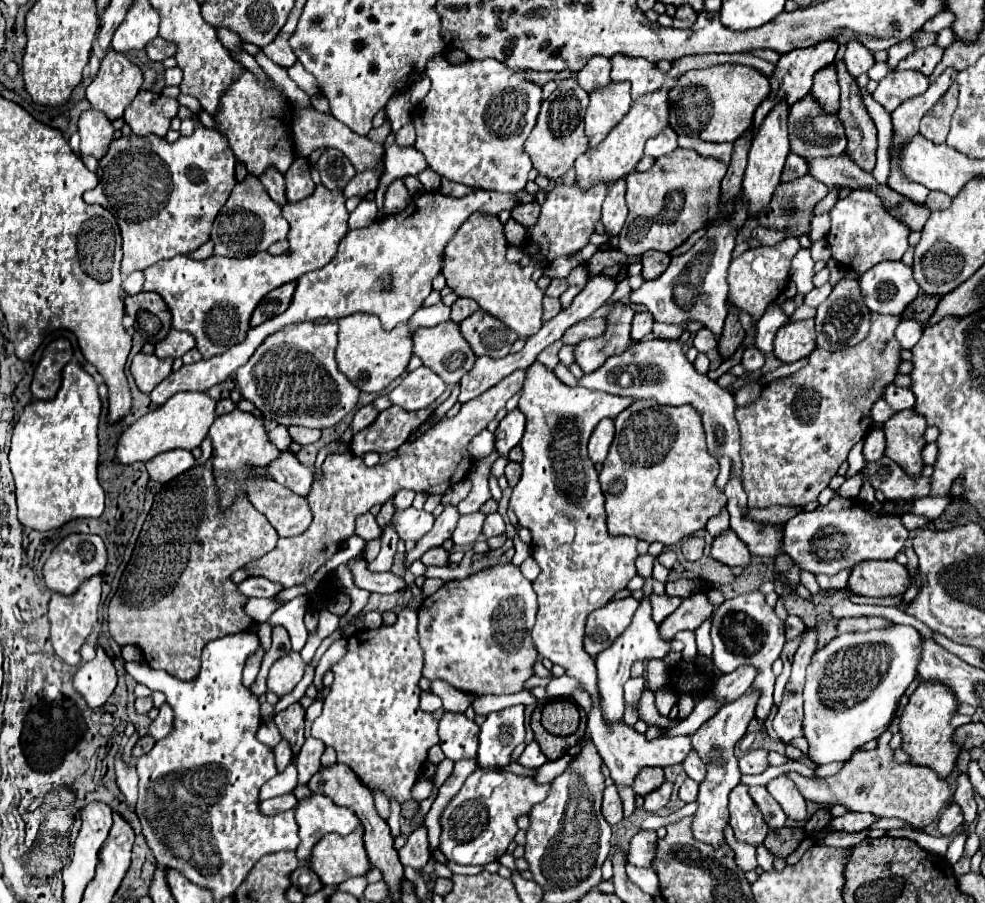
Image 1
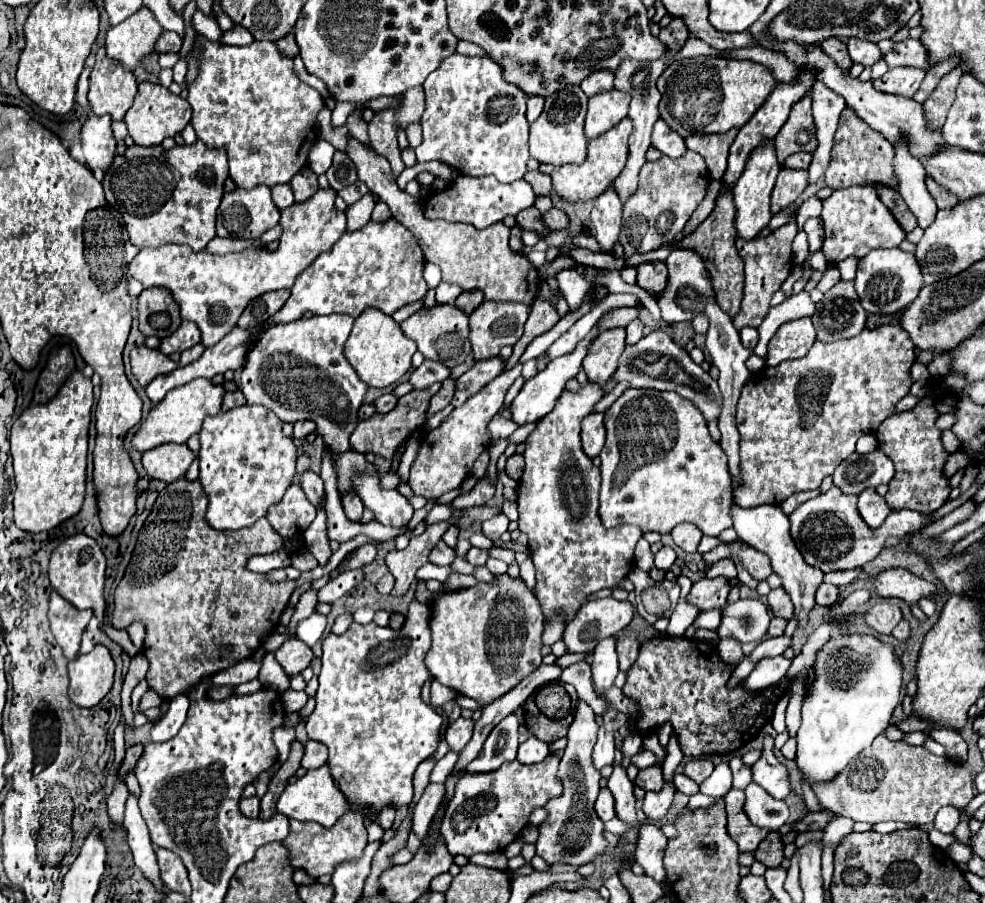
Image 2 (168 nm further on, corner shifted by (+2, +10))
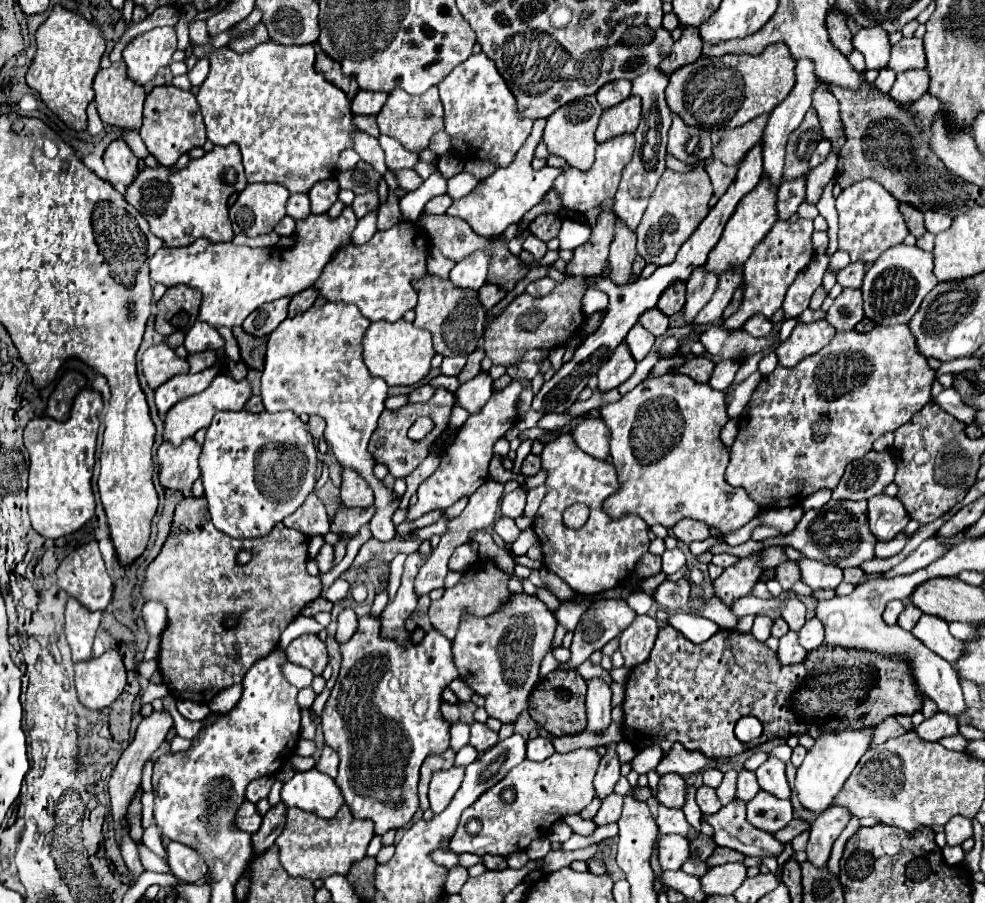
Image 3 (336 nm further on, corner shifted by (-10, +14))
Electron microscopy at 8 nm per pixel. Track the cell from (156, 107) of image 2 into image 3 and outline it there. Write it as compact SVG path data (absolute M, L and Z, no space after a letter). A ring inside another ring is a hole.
M172 84L152 88L152 92L146 96L146 102L144 102L144 124L140 128L140 136L148 152L160 164L166 164L166 166L176 164L180 154L188 152L190 148L202 146L206 142L206 132L204 132L204 122L202 122L196 96L192 92L178 90Z

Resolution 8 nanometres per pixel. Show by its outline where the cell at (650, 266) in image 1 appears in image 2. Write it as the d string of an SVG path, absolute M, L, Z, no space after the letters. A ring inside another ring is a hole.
M651 261L638 264L637 270L637 284L646 290L648 294L654 294L654 296L660 296L664 290L666 290L666 284L664 284L664 276L668 280L668 270L665 262Z

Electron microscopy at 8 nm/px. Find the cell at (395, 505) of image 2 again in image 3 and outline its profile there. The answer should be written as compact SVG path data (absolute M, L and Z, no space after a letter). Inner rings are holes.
M326 302L320 308L312 306L294 318L286 318L270 334L260 398L268 412L292 410L298 416L318 414L326 420L326 440L336 460L344 468L356 470L374 490L376 512L370 520L372 536L388 542L394 538L392 514L398 510L400 500L392 488L374 476L376 462L366 450L388 392L388 384L382 378L374 378L362 360L362 336L368 324L370 320L354 304L334 302Z

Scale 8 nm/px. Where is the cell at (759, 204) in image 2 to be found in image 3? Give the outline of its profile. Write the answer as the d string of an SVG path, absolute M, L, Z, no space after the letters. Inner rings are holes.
M762 178L760 184L754 186L754 190L750 190L740 204L736 206L734 214L730 216L720 242L716 244L716 248L708 254L706 266L716 272L722 274L726 270L730 270L734 264L744 264L746 258L750 256L750 252L754 250L754 246L770 232L770 228L778 222L778 210L776 210L776 188L770 184L768 178Z

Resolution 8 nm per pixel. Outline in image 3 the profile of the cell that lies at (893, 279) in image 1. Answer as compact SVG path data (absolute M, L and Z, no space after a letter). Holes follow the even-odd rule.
M898 244L882 252L882 256L872 264L862 282L864 294L864 312L866 318L882 324L908 324L908 320L916 314L924 296L938 284L934 276L932 254L920 250L918 246Z

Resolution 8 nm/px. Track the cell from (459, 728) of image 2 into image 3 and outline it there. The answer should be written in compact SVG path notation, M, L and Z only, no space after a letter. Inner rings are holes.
M472 722L470 724L470 744L480 752L480 750L488 750L498 742L498 732L490 730L486 724L482 722Z

